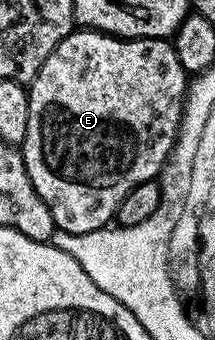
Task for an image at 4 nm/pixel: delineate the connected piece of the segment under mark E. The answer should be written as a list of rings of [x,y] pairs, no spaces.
[[[77,28],[56,50],[42,63],[38,75],[27,86],[28,110],[30,123],[26,123],[26,139],[22,146],[24,166],[30,175],[30,183],[34,191],[46,203],[50,215],[54,219],[57,230],[62,233],[89,233],[95,229],[103,229],[115,218],[118,207],[138,183],[146,183],[159,178],[168,164],[168,156],[176,145],[176,136],[180,133],[180,120],[184,114],[184,98],[188,92],[190,81],[186,76],[182,63],[178,63],[173,42],[158,37],[114,37],[110,33],[99,33],[97,29]]]

